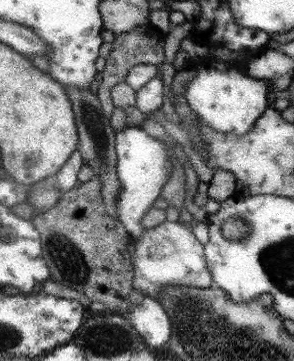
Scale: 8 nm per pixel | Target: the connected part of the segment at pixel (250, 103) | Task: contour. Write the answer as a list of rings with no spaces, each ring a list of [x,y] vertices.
[[[210,56],[200,59],[197,66],[198,74],[187,85],[185,97],[189,106],[213,130],[245,136],[267,109],[269,80],[251,78],[237,67],[222,67]]]

